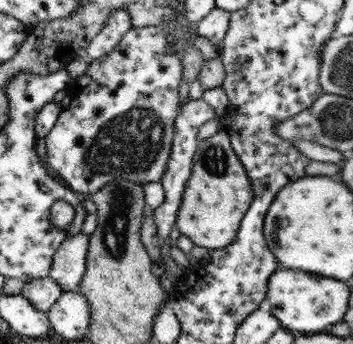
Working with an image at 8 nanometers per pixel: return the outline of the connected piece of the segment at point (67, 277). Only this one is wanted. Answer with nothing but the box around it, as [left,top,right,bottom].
[48,234,89,292]

